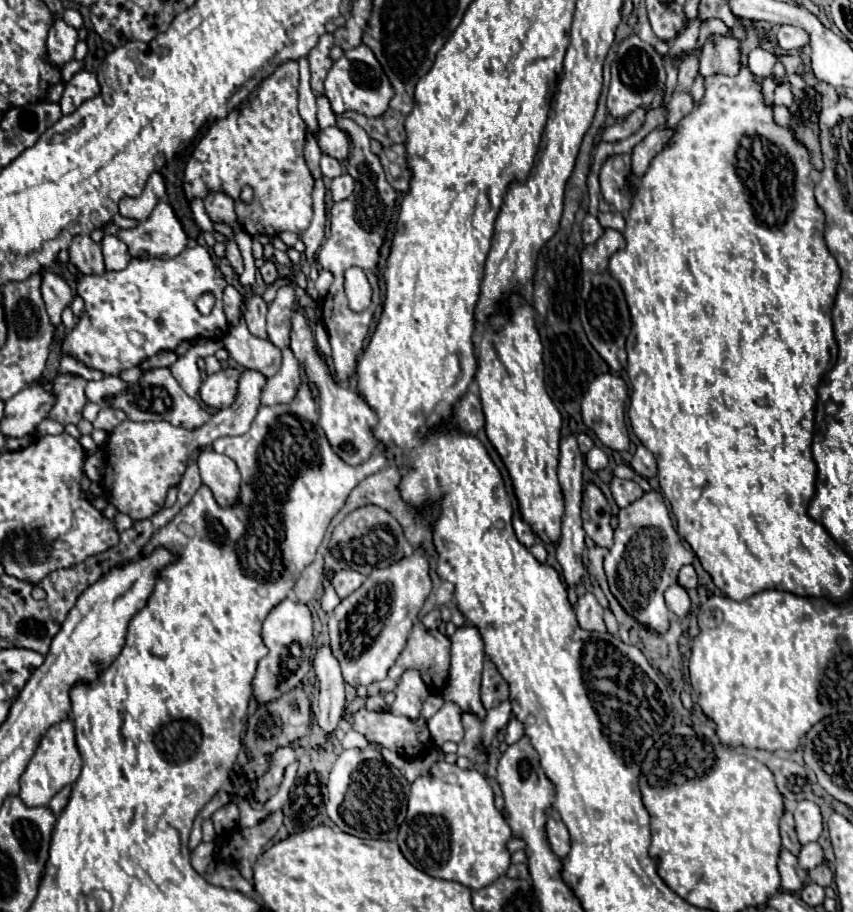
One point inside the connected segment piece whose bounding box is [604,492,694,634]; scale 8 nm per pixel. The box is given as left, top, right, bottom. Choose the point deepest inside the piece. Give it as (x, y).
(647, 555)

